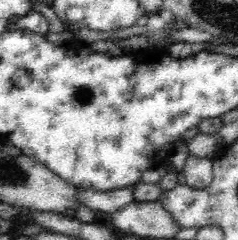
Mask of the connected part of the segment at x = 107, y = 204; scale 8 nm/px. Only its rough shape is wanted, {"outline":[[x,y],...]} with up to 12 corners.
{"outline":[[134,185],[112,191],[79,189],[82,206],[114,213],[135,202]]}

